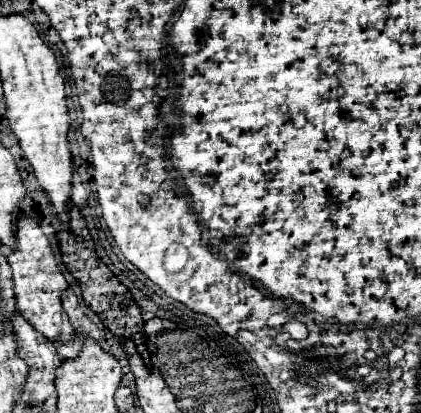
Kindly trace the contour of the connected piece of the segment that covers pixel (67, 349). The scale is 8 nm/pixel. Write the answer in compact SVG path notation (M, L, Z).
M75 339L75 341L66 344L55 342L57 353L61 355L63 359L75 359L75 357L79 355L79 351L81 351L81 345L83 345L81 339Z

